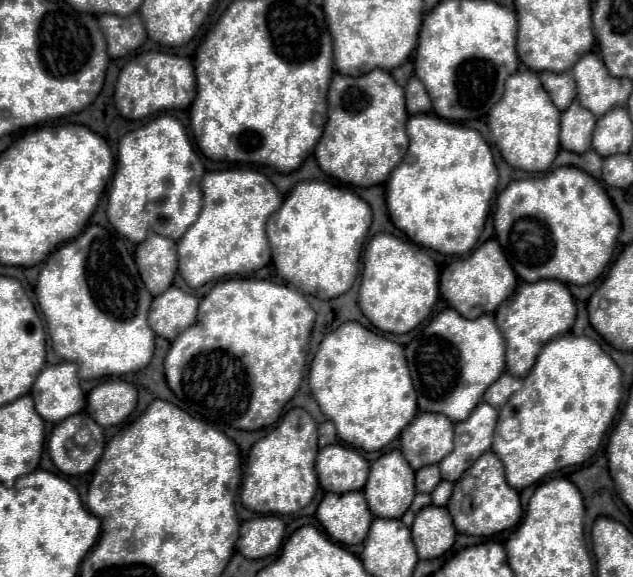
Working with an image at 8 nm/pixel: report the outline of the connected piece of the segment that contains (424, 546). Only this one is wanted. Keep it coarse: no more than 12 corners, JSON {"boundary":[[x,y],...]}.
{"boundary":[[446,508],[416,514],[412,540],[422,560],[452,548],[456,528]]}

